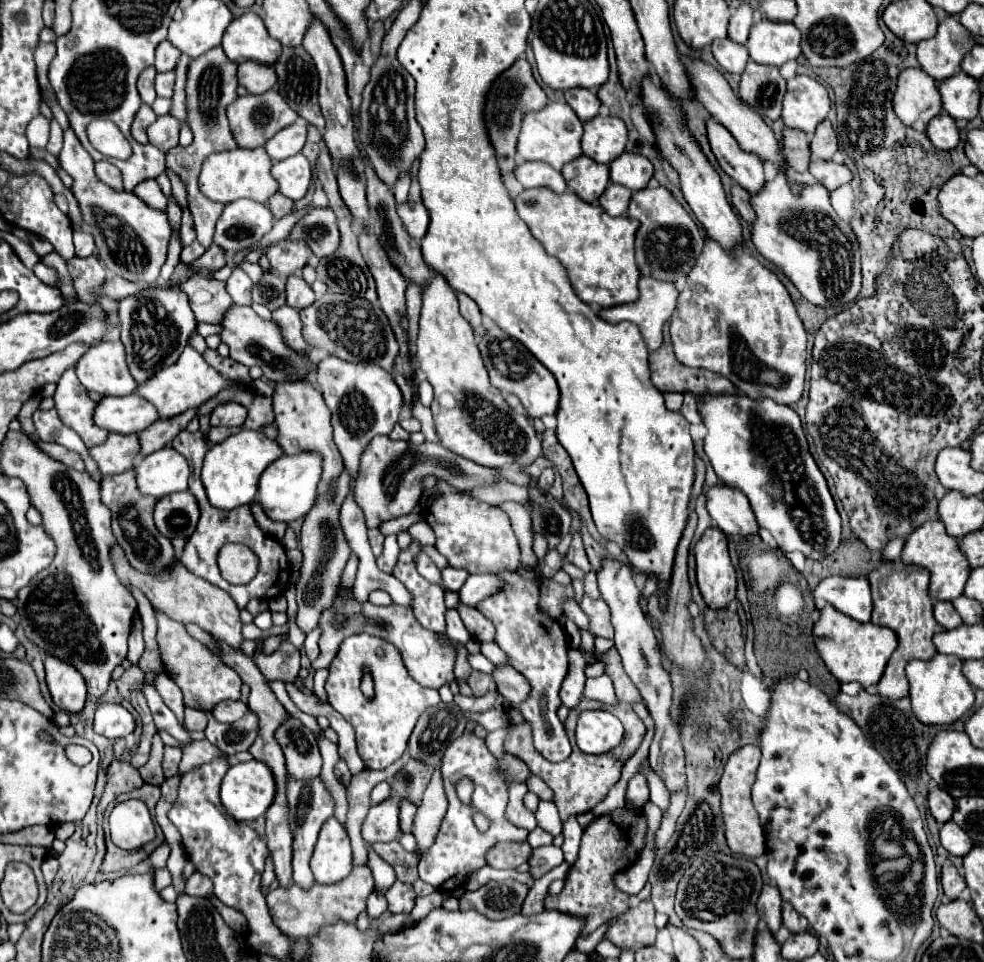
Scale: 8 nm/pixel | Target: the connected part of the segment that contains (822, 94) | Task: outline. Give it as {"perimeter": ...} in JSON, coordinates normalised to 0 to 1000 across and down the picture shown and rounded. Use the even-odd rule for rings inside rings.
{"perimeter":[[[809,78],[801,82],[801,95],[797,99],[795,126],[803,134],[813,134],[825,140],[829,130],[839,124],[843,115],[843,101],[835,86],[821,78]]]}

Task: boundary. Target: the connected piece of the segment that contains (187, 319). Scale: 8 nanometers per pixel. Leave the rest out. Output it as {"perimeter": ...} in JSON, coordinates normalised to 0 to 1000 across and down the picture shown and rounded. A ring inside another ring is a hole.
{"perimeter":[[[154,300],[120,315],[124,340],[124,357],[128,361],[128,377],[140,400],[148,398],[157,384],[177,379],[187,365],[193,346],[199,342],[199,330],[191,317],[191,309],[181,300]]]}

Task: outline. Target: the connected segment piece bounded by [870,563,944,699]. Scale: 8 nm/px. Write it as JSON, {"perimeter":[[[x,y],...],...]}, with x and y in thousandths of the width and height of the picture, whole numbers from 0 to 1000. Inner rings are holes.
{"perimeter":[[[894,585],[894,589],[884,598],[888,635],[886,648],[898,650],[913,660],[913,675],[904,683],[896,706],[890,712],[890,720],[900,727],[917,727],[923,722],[923,708],[919,702],[919,693],[927,685],[943,687],[951,681],[951,673],[947,668],[949,658],[957,658],[947,639],[947,625],[943,623],[943,594],[937,589],[919,589],[917,585]]]}

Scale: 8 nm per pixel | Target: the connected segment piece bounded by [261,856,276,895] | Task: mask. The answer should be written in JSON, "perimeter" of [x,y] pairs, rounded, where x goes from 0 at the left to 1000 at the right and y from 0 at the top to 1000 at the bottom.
{"perimeter":[[[274,890],[270,892],[268,904],[269,905],[266,909],[265,922],[266,926],[268,926],[268,930],[270,930],[270,928],[272,928],[272,924],[274,924],[275,918],[280,913],[280,910],[278,907],[278,900]]]}

